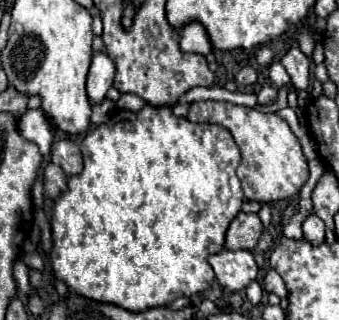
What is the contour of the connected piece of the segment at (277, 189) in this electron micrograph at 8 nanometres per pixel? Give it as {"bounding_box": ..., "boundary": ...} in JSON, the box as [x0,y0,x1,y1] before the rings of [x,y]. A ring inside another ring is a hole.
{"bounding_box":[186,100,308,204],"boundary":[[[216,100],[190,104],[186,118],[190,122],[220,124],[230,130],[242,154],[242,162],[238,166],[238,178],[242,182],[242,192],[246,200],[260,202],[260,204],[274,204],[296,196],[302,184],[308,180],[308,166],[300,142],[292,134],[290,126],[276,114],[264,114],[254,108],[236,106],[236,104],[222,104],[222,102],[212,104],[212,102]]]}

